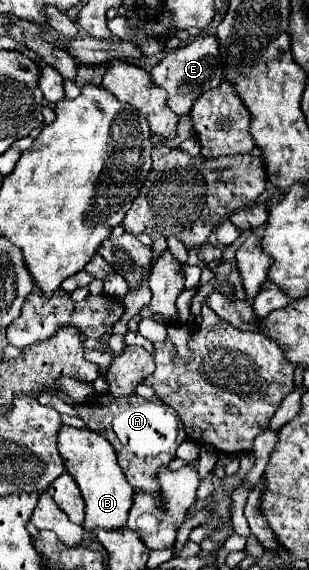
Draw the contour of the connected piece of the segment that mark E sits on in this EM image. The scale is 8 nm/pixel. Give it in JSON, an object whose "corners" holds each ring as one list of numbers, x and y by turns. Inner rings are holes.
{"corners":[[198,35,194,41,178,47,172,53,166,53,166,57,156,63,150,71,152,81,168,91,168,107,176,113,176,115,188,115,190,107,194,105,194,101,220,85,222,75,224,75,224,65,222,65,222,57,220,53,220,43,214,35]]}

